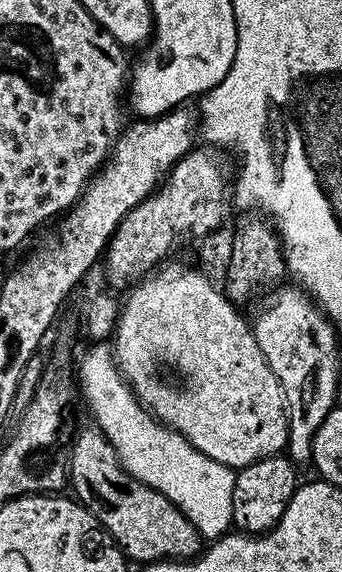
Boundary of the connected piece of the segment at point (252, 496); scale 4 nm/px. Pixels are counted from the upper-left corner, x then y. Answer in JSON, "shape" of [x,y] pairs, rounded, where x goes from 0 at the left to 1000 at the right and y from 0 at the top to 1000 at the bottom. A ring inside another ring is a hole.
{"shape":[[[833,794],[757,801],[757,808],[734,808],[702,820],[687,830],[687,857],[675,857],[678,921],[705,934],[789,930],[816,906],[827,906],[851,871],[868,862],[868,825],[871,813]]]}

